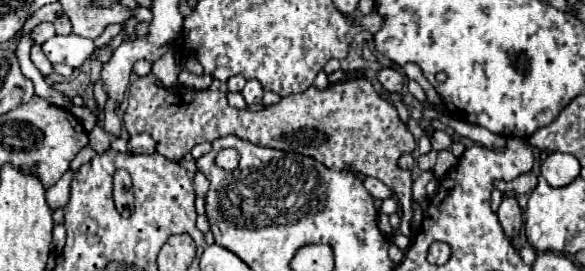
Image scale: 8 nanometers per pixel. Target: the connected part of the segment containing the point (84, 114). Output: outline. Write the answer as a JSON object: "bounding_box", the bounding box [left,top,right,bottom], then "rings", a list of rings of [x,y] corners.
{"bounding_box":[70,105,94,131],"rings":[[[72,105],[70,111],[76,115],[76,119],[84,125],[86,131],[92,131],[92,127],[94,127],[94,111],[90,111],[90,107],[86,107],[86,105],[76,107],[76,105]]]}

